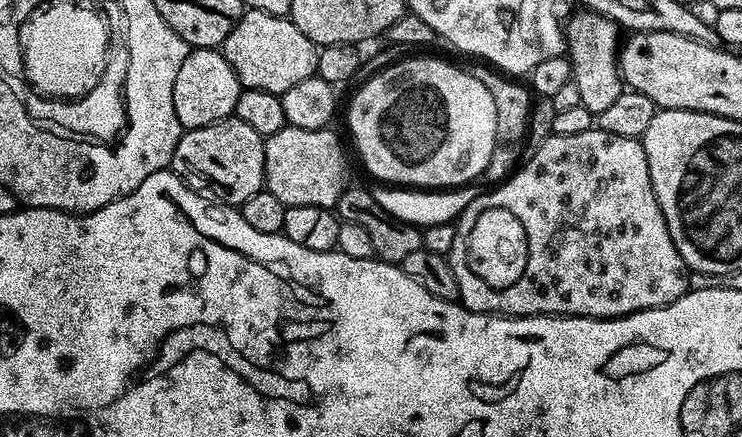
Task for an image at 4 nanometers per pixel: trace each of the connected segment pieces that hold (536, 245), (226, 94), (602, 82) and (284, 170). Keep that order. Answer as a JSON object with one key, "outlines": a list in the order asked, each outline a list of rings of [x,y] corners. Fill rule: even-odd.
{"outlines":[[[[593,126],[582,134],[554,134],[527,158],[505,184],[498,185],[493,192],[484,191],[455,221],[456,233],[447,257],[458,282],[459,303],[471,312],[501,316],[593,316],[596,320],[611,320],[613,316],[661,308],[689,291],[686,265],[670,238],[666,218],[656,201],[646,150],[639,139],[622,138]],[[474,206],[476,210],[482,206],[504,206],[506,210],[496,208],[500,218],[512,212],[524,236],[524,268],[514,288],[502,294],[488,290],[472,270],[468,272],[462,258],[464,234],[476,218]]],[[[194,48],[178,66],[178,78],[174,78],[174,114],[178,114],[181,129],[201,128],[229,119],[236,111],[238,94],[242,90],[239,78],[223,51],[214,48]]],[[[579,10],[572,17],[566,20],[566,36],[568,32],[568,48],[566,44],[566,55],[572,64],[572,84],[578,95],[579,103],[586,106],[594,114],[599,114],[602,110],[607,110],[614,103],[614,98],[618,98],[622,91],[622,77],[620,65],[618,63],[618,49],[622,44],[621,29],[611,20],[597,12],[589,10]]],[[[286,126],[264,142],[264,182],[266,191],[274,194],[289,208],[322,206],[335,209],[346,187],[344,181],[344,148],[331,127],[302,130]]]]}

